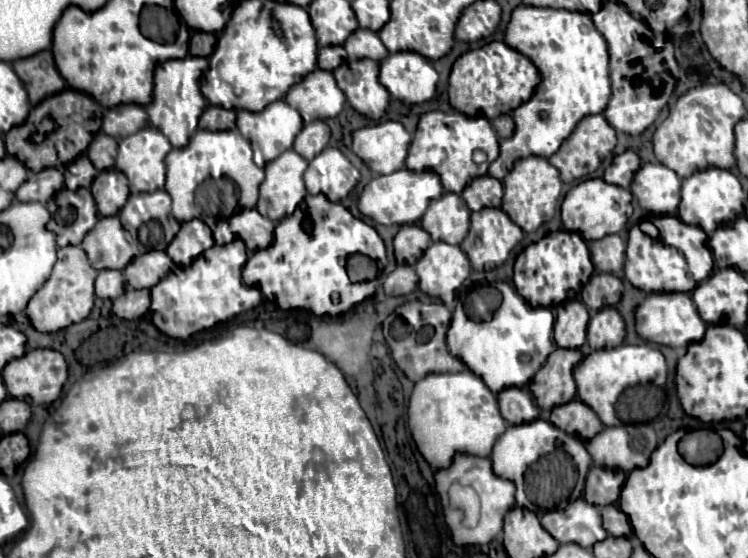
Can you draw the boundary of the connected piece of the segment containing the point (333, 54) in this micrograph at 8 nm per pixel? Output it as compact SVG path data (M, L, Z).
M326 46L318 52L318 68L322 70L336 70L342 62L346 62L346 50L342 46Z

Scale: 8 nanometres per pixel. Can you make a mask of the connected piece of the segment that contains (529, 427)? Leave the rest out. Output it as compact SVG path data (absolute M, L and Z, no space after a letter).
M538 418L538 420L528 422L528 424L508 426L508 430L496 440L492 456L490 456L492 464L494 464L494 474L500 478L506 478L506 480L512 480L516 484L516 506L536 510L536 506L526 498L526 492L524 492L524 472L540 456L552 452L552 440L554 438L564 438L564 436L566 434L562 430L556 430L556 426L552 426L550 422L546 422L544 418Z

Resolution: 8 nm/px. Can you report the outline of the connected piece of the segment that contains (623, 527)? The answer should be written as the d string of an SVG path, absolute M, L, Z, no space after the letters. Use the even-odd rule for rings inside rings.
M604 506L602 508L602 524L610 536L624 536L632 538L632 524L628 516L618 506Z

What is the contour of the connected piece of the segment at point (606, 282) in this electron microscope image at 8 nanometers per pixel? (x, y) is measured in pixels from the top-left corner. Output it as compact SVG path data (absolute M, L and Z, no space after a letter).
M594 274L584 286L580 298L590 312L598 312L608 306L616 306L622 296L622 280L614 274Z

